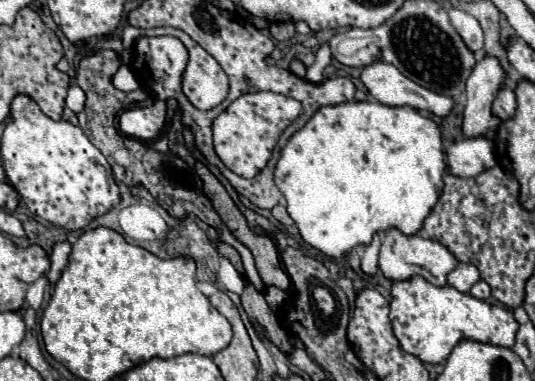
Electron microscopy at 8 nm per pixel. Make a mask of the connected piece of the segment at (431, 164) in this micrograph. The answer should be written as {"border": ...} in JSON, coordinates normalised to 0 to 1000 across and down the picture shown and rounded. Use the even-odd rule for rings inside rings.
{"border":[[[658,265],[658,270],[639,270],[628,281],[606,281],[606,286],[591,291],[587,307],[561,344],[553,344],[546,354],[546,365],[535,375],[535,386],[527,391],[527,407],[516,428],[512,480],[520,486],[527,512],[535,517],[538,564],[550,575],[568,638],[583,643],[587,654],[594,654],[609,675],[636,680],[636,675],[650,669],[665,643],[692,643],[695,617],[707,606],[725,606],[736,596],[744,606],[751,606],[755,617],[778,617],[789,601],[793,575],[800,570],[800,559],[807,554],[807,543],[822,522],[822,507],[830,496],[830,480],[826,480],[830,444],[834,444],[834,428],[830,428],[830,402],[826,402],[826,360],[822,360],[819,328],[807,312],[789,307],[770,281],[725,281],[725,276],[714,276],[707,265]]]}

